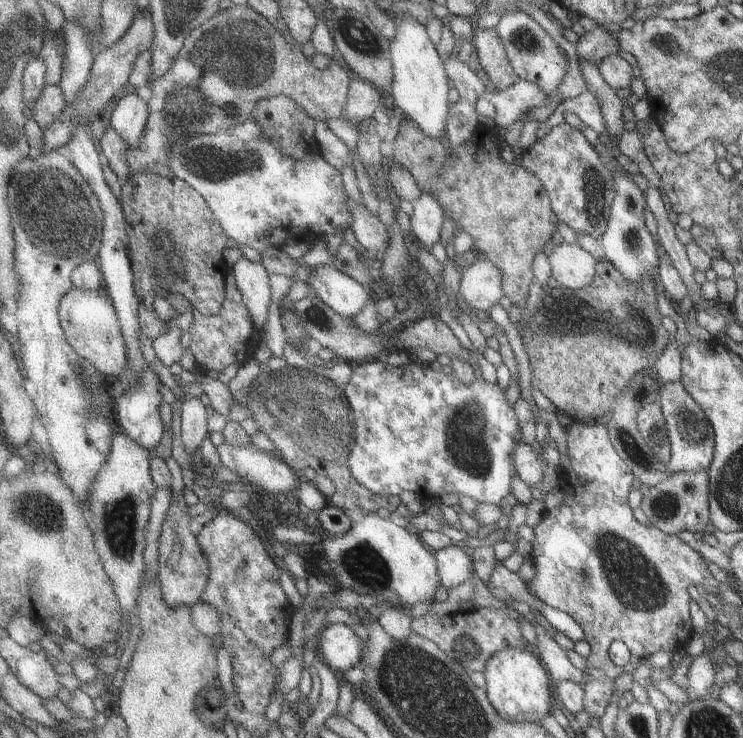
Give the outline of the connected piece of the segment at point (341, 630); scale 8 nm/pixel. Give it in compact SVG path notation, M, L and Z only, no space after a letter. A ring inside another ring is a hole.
M329 623L318 638L318 656L324 658L340 675L360 666L367 653L367 644L350 625Z

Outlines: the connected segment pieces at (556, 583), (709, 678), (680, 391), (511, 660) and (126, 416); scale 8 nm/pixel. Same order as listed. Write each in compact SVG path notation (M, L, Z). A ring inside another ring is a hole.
M574 420L572 424L566 428L566 432L568 436L566 440L566 454L568 454L567 456L570 458L570 466L568 466L568 470L559 472L560 477L557 485L558 488L564 492L564 502L552 510L546 511L540 523L532 527L534 540L531 542L533 549L530 557L533 561L536 574L534 574L534 578L530 580L530 590L532 590L532 594L538 599L541 599L544 604L548 604L548 606L552 606L552 608L556 608L556 610L567 612L582 627L586 636L585 640L591 646L591 652L587 657L588 666L583 670L584 678L586 678L587 681L586 686L583 686L586 696L583 711L588 712L591 718L601 718L604 714L604 710L606 710L606 706L608 706L608 703L612 699L616 677L631 668L631 666L617 666L612 662L610 656L608 656L610 643L614 642L614 640L620 640L620 642L624 642L624 644L628 646L629 650L633 652L633 667L638 667L642 664L642 661L647 660L648 656L652 656L652 654L658 652L658 650L674 653L681 649L685 640L694 634L689 612L691 601L688 594L689 586L704 586L708 593L714 594L716 598L719 598L721 593L720 588L718 588L719 582L716 581L714 576L710 573L710 570L708 570L708 561L706 561L699 552L696 552L691 546L682 542L677 535L664 534L664 532L660 532L655 526L644 525L634 518L633 510L628 503L628 496L630 490L633 489L632 482L634 482L636 478L628 464L626 464L626 462L620 458L620 454L614 450L612 440L610 440L608 430L606 430L605 426L595 422L583 424L582 422Z
M707 655L693 657L686 674L686 692L690 700L710 695L714 685L714 664Z
M681 380L668 384L660 383L657 400L660 402L660 408L662 408L671 444L671 456L666 463L666 468L672 473L706 471L714 458L715 434L704 411L694 402L692 396L684 390Z
M512 646L499 650L488 661L487 669L483 673L491 705L508 719L508 722L540 722L551 712L551 707L555 706L551 697L553 685L549 674L532 651Z
M147 364L140 382L136 385L132 385L125 394L118 398L118 408L116 408L116 414L118 414L118 430L122 430L128 434L130 438L134 438L136 442L140 442L142 446L146 446L148 450L154 450L162 442L164 438L164 432L167 431L167 424L162 420L162 414L160 414L160 406L165 402L164 392L162 392L162 386L158 374L154 372L150 364Z

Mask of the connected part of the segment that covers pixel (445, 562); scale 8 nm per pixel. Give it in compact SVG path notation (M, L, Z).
M460 543L437 551L440 578L443 579L443 585L448 590L462 586L468 578L472 577L475 570L474 561L470 557L471 552Z

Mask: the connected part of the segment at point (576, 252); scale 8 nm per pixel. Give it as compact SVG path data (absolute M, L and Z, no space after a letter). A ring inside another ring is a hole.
M566 241L554 247L548 260L552 283L572 290L588 286L592 282L596 274L596 265L600 261L580 245Z

